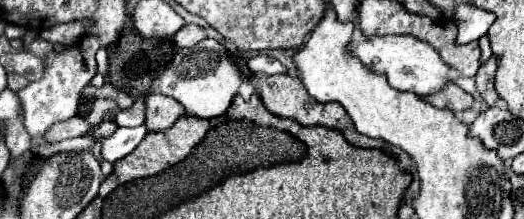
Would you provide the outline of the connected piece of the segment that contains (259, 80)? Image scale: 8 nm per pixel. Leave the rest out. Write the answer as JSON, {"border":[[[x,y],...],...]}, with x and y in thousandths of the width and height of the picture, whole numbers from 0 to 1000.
{"border":[[[490,333],[490,342],[475,352],[471,370],[487,397],[487,416],[494,416],[494,443],[498,443],[502,479],[506,479],[521,525],[563,543],[563,553],[571,553],[571,562],[582,571],[582,580],[590,580],[590,571],[616,571],[616,580],[647,589],[647,598],[655,607],[655,626],[658,626],[670,662],[681,662],[681,671],[739,680],[735,644],[727,644],[727,635],[708,635],[708,626],[697,626],[697,616],[681,607],[670,534],[658,516],[658,498],[651,498],[651,479],[643,479],[643,470],[609,470],[609,461],[601,461],[597,443],[590,443],[590,425],[582,416],[578,370],[571,370],[571,352],[555,352],[552,333],[536,333],[536,342],[502,342],[502,333]]]}

